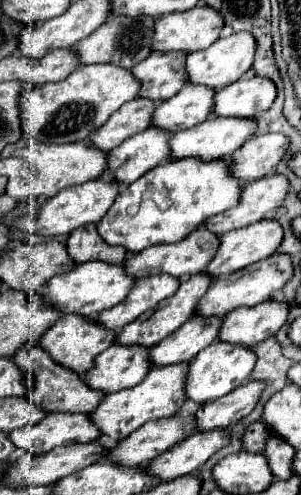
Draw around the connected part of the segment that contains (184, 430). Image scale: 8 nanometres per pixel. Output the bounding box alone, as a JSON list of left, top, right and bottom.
[114,415,196,465]

